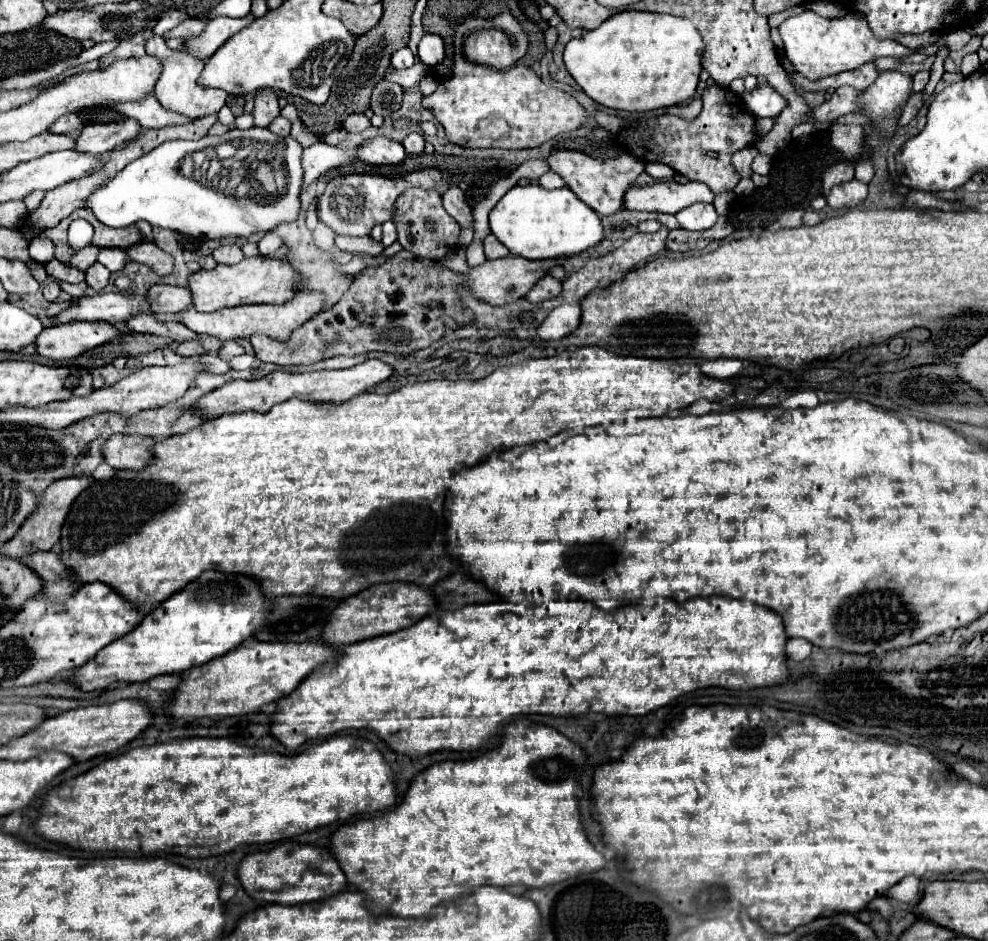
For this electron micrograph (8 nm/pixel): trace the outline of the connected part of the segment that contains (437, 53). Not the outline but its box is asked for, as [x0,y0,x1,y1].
[418,35,444,67]

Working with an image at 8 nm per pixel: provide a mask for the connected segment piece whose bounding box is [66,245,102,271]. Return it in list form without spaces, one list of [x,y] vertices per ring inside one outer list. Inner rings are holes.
[[[90,245],[90,247],[86,247],[86,249],[78,251],[78,253],[76,253],[68,263],[66,263],[66,267],[76,267],[76,269],[86,271],[86,269],[96,261],[96,257],[98,257],[98,253],[100,253],[100,251],[102,251],[100,247]]]

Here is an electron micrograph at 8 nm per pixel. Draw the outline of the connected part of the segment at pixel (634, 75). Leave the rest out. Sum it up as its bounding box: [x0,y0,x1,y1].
[564,11,702,111]

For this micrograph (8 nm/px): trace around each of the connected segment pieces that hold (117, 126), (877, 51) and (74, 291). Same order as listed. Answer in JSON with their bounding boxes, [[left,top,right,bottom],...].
[[76,119,142,153],[780,11,972,79],[61,281,88,298]]

